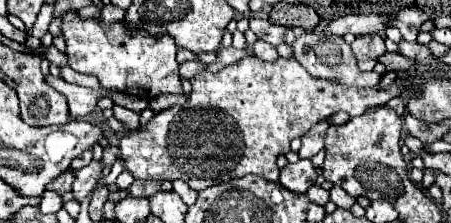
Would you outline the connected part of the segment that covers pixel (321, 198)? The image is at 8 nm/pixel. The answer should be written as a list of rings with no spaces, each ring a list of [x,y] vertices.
[[[318,185],[310,187],[310,191],[308,191],[306,195],[308,195],[310,201],[314,201],[314,203],[318,203],[318,205],[326,205],[326,203],[330,201],[330,191],[326,191],[326,189],[318,187]]]

